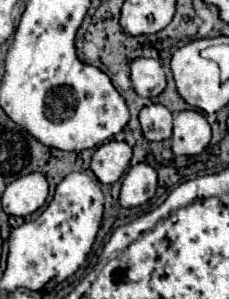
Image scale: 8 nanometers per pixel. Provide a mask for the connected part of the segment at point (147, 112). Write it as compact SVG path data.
M148 104L140 110L142 132L148 140L166 140L172 136L172 114L162 104Z

